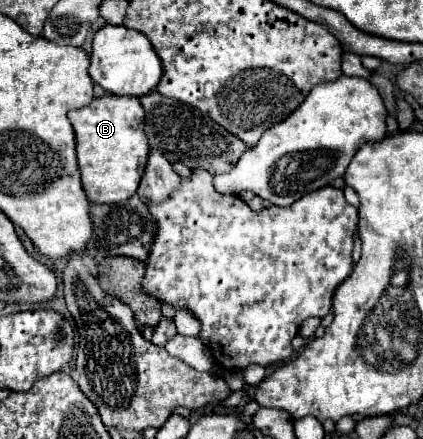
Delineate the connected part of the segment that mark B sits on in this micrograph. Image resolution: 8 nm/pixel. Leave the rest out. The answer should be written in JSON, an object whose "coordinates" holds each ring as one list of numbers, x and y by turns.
{"coordinates":[[112,94,94,98,86,108,68,112,68,120,76,134,76,158,82,188,90,202,124,202,136,194,150,152,142,116,144,108,138,98]]}

